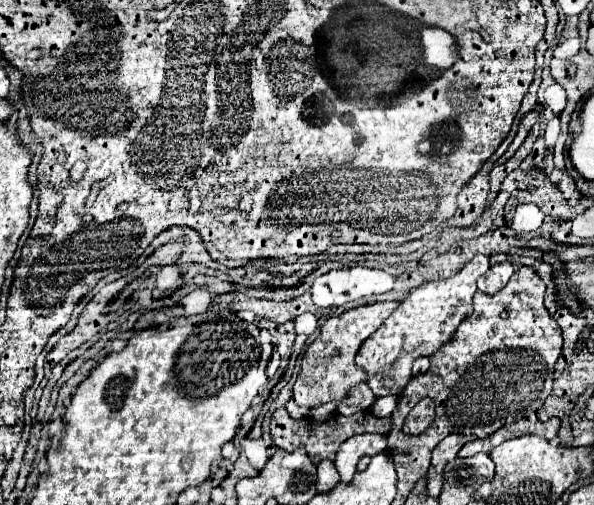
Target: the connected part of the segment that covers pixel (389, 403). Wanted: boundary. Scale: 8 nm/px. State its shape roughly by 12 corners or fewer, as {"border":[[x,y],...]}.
{"border":[[398,396],[378,398],[372,406],[376,416],[392,416]]}

